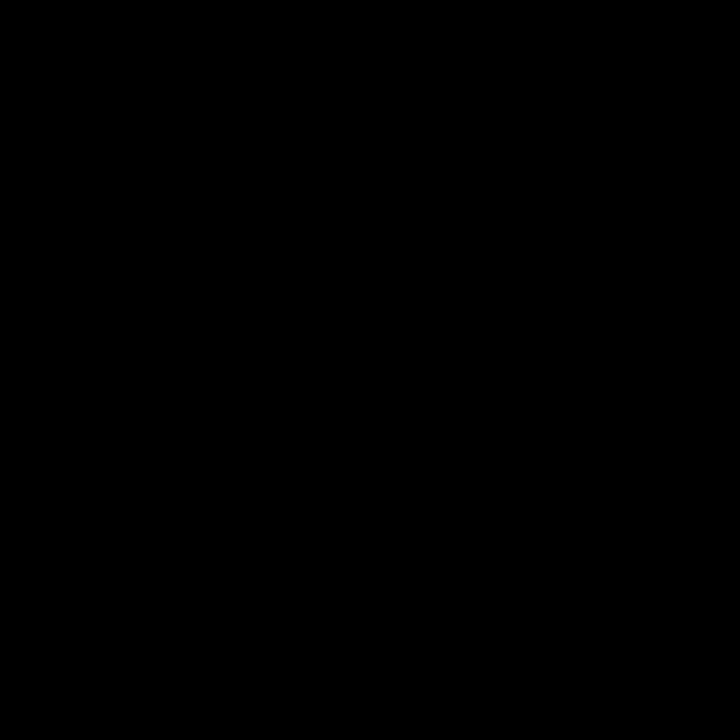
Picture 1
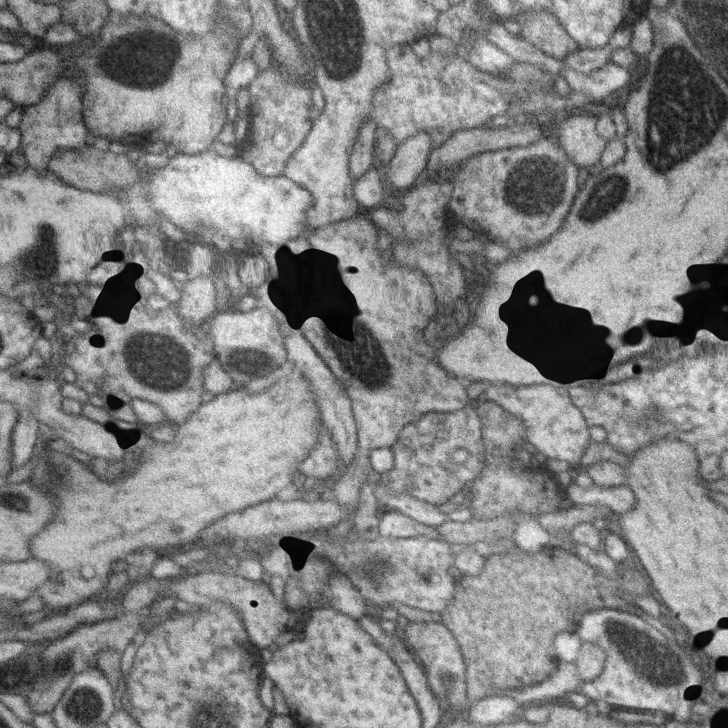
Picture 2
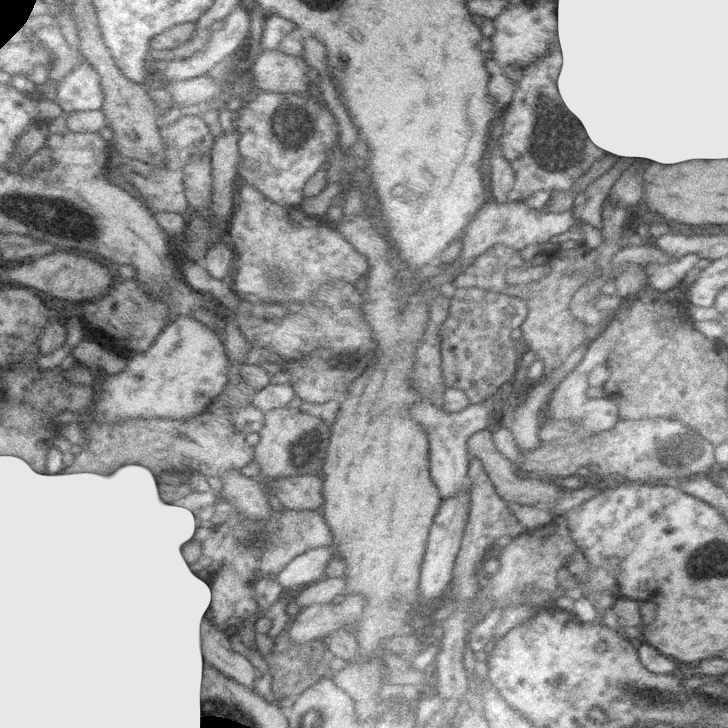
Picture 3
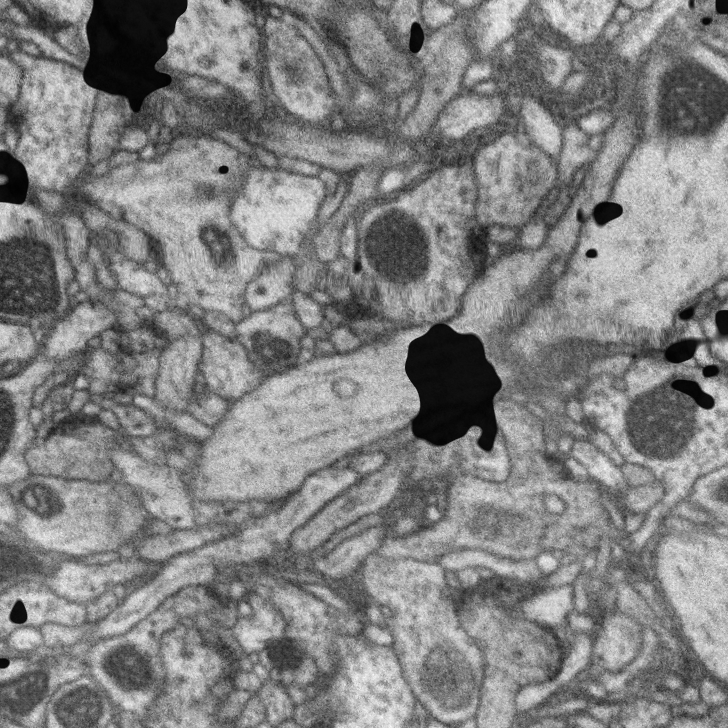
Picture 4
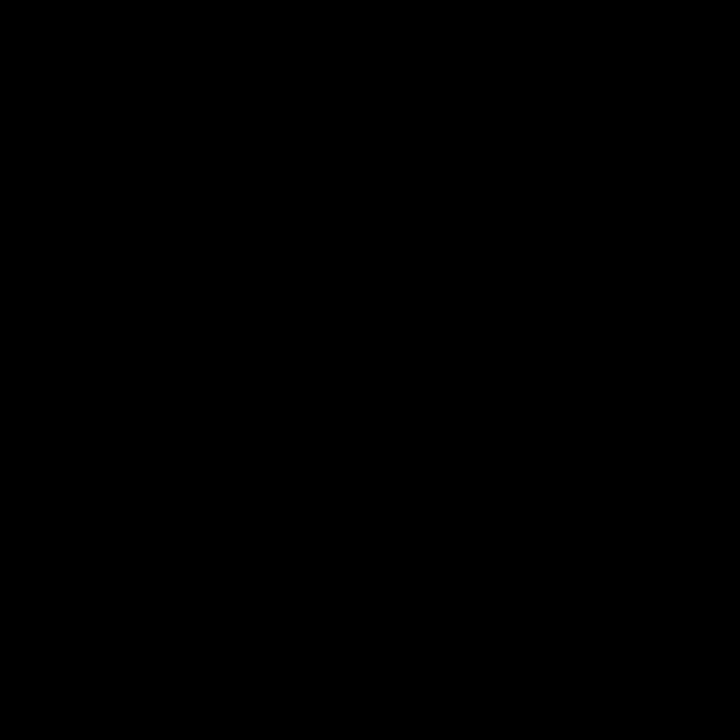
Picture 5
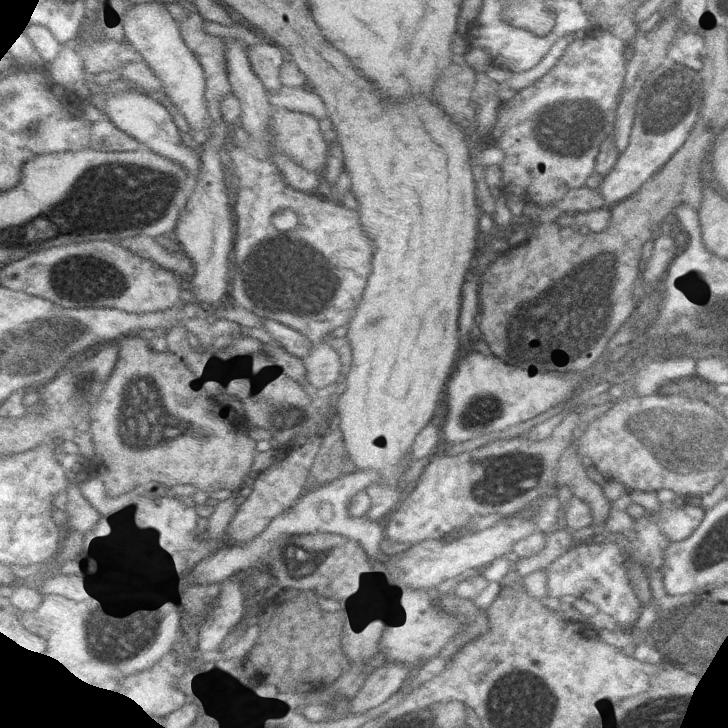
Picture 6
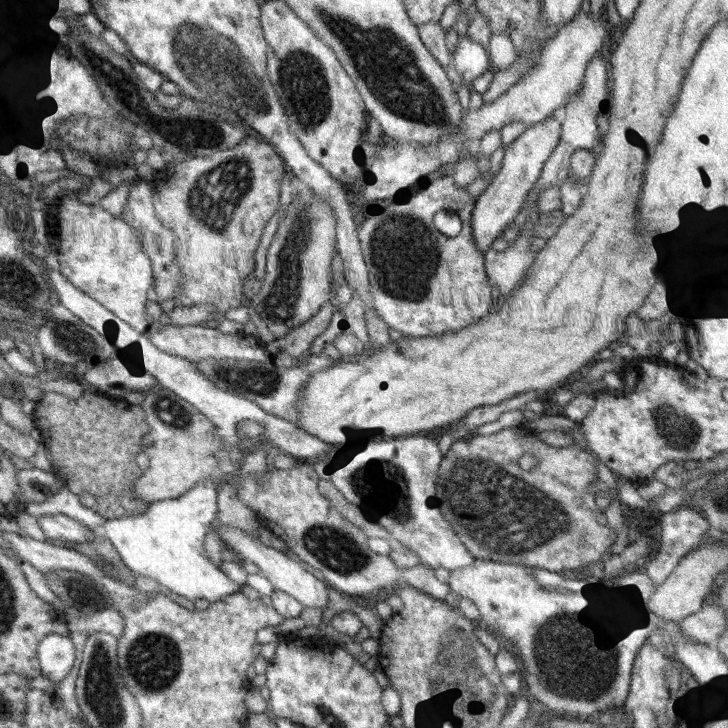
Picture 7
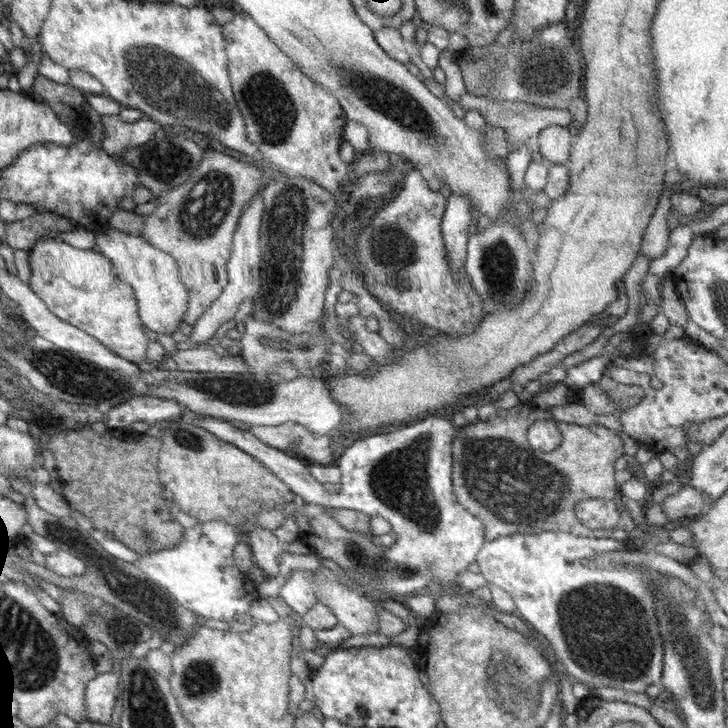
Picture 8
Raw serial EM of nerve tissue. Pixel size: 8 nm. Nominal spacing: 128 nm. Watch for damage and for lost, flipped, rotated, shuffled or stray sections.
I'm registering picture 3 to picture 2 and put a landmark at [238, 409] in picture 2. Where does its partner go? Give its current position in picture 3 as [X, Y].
[339, 496]

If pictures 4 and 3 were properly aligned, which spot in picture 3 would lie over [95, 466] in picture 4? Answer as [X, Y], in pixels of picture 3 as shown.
[317, 648]

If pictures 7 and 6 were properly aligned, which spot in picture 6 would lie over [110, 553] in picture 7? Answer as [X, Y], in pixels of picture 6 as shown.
[403, 678]

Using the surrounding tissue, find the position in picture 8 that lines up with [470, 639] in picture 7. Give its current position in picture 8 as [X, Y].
[505, 623]

